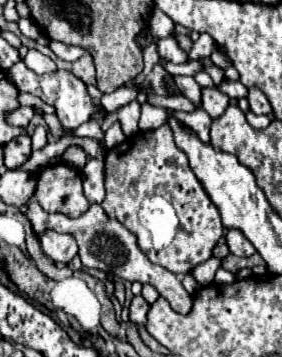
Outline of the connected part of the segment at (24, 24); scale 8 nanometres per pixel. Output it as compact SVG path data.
M21 18L17 24L19 24L21 34L27 36L27 38L33 38L33 40L35 40L35 38L41 34L41 30L37 28L37 24L35 24L31 18Z

